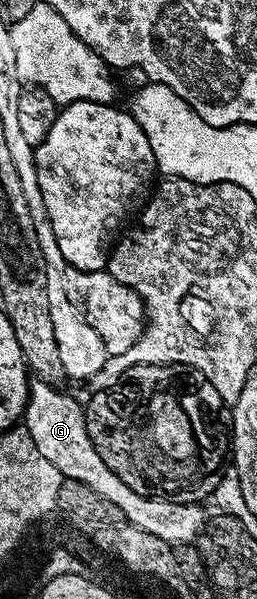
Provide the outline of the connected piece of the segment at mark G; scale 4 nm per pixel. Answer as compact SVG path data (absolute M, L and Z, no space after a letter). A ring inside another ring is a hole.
M38 379L29 386L23 428L31 435L35 447L39 447L39 455L55 466L62 478L83 483L103 499L115 503L115 507L119 507L119 511L123 511L123 515L143 531L159 535L159 539L170 543L192 542L205 528L207 513L201 510L202 506L197 503L184 505L178 501L163 501L159 497L144 497L131 491L131 487L127 487L127 483L123 483L123 479L119 479L119 475L115 475L115 471L111 471L111 467L99 459L99 451L95 451L87 435L82 402L77 402L71 394L61 391L58 386L48 385Z

